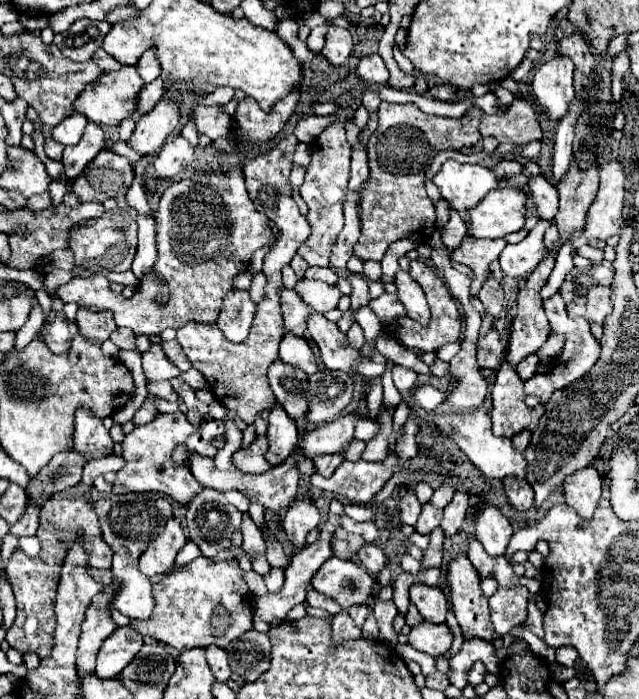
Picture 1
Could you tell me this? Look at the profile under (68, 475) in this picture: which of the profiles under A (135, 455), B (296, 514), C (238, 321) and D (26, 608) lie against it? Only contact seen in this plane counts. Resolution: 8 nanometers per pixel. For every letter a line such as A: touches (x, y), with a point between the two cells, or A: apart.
A: apart
B: apart
C: apart
D: touches (70, 486)

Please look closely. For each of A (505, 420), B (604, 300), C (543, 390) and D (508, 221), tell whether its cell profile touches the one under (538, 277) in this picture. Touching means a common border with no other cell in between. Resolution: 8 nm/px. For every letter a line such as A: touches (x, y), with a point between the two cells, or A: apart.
A: touches (508, 362)
B: apart
C: touches (546, 317)
D: apart

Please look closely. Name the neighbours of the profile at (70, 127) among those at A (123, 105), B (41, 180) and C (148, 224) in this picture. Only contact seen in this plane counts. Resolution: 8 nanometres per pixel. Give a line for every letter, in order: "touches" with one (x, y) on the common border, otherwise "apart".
A: touches (83, 114)
B: apart
C: apart

